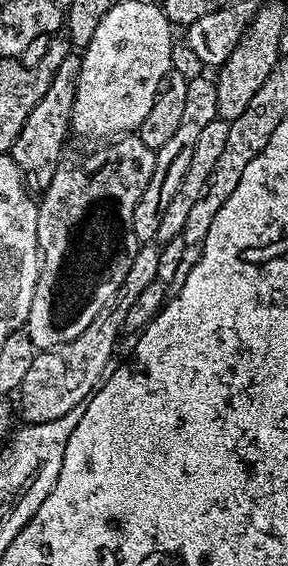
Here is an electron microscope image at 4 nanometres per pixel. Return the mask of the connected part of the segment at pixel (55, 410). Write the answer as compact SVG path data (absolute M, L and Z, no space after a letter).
M141 245L140 251L134 256L134 264L130 264L130 272L126 272L126 280L118 284L118 292L114 292L114 296L106 300L102 312L94 316L90 328L86 328L82 336L66 344L37 353L34 364L30 364L30 372L26 372L26 380L22 380L18 391L25 423L58 420L58 416L66 416L71 410L85 405L89 395L101 385L102 368L106 368L106 364L113 361L112 349L116 346L116 337L124 330L124 321L130 307L134 305L134 300L138 300L138 295L149 284L157 281L159 259L159 245Z

